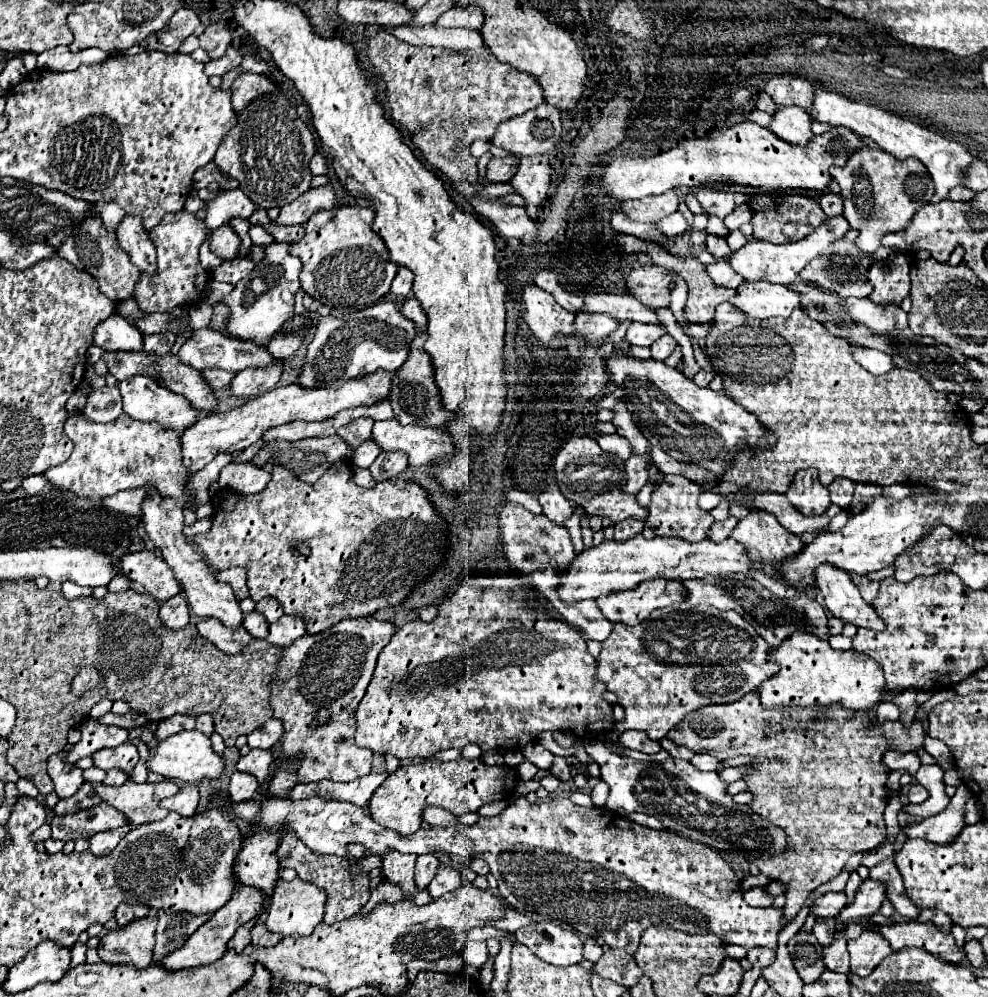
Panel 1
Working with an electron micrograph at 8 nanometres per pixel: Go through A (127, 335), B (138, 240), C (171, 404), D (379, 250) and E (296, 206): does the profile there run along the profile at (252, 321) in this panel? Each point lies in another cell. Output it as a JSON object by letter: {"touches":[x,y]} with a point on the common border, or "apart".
{"A":"apart","B":"apart","C":"apart","D":{"touches":[301,265]},"E":"apart"}

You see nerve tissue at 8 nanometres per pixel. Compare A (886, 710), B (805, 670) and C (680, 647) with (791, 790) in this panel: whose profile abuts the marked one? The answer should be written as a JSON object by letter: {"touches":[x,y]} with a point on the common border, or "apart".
{"A":{"touches":[875,717]},"B":{"touches":[804,707]},"C":{"touches":[677,725]}}

